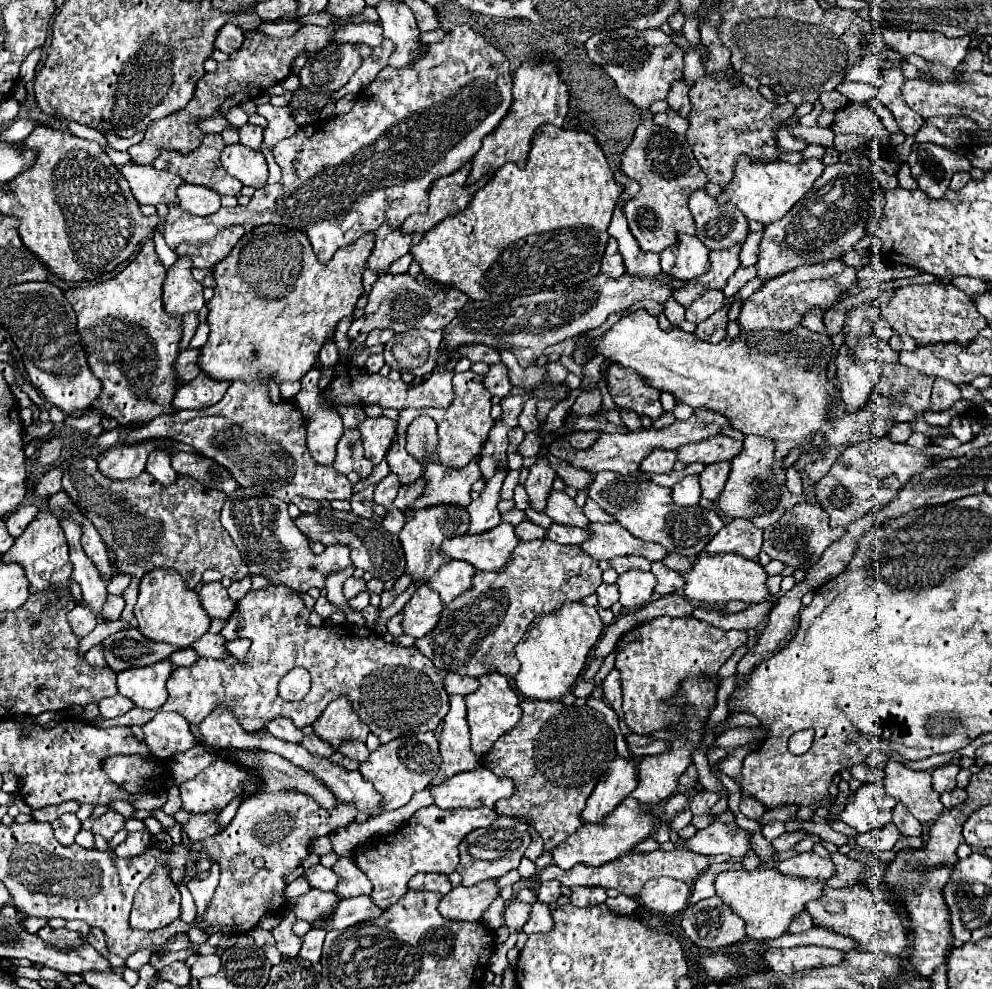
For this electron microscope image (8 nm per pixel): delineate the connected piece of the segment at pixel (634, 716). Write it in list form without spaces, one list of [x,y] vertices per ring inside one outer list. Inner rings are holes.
[[[661,616],[629,630],[617,644],[621,650],[615,660],[615,668],[621,672],[625,724],[635,734],[669,730],[665,724],[669,720],[677,720],[677,708],[669,708],[669,704],[661,704],[661,700],[669,700],[669,696],[681,688],[681,680],[685,676],[717,674],[717,670],[743,644],[747,644],[745,630],[721,630],[693,616]]]

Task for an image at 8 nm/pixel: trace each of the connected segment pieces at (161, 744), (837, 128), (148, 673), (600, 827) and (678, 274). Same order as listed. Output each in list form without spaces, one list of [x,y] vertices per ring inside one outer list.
[[[159,710],[153,720],[143,724],[143,734],[153,756],[157,756],[159,760],[167,760],[177,756],[179,752],[189,750],[197,740],[183,716],[163,710]]]
[[[851,102],[847,108],[839,110],[831,128],[835,134],[859,134],[877,144],[889,142],[889,132],[883,128],[867,102]]]
[[[161,660],[161,664],[151,664],[149,668],[129,668],[119,672],[119,694],[139,708],[159,708],[165,702],[165,682],[171,672],[171,660]]]
[[[629,796],[613,810],[613,814],[609,814],[605,824],[583,824],[581,828],[577,828],[577,832],[569,836],[565,844],[559,844],[553,850],[553,862],[565,870],[573,868],[579,862],[589,864],[589,866],[601,866],[633,850],[641,840],[645,840],[653,832],[655,822],[657,822],[657,816],[653,812],[641,812],[637,800]]]
[[[689,234],[679,236],[679,244],[661,252],[661,268],[677,280],[695,280],[709,270],[709,248]]]

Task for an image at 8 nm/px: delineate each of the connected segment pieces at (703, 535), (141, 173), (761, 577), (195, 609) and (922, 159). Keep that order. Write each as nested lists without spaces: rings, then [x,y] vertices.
[[[599,472],[587,494],[633,536],[645,542],[659,542],[669,554],[693,556],[701,552],[723,528],[723,520],[715,510],[705,510],[701,506],[681,506],[679,512],[679,506],[671,500],[671,488],[637,480],[633,476],[621,476],[619,472]]]
[[[125,164],[119,170],[127,178],[131,192],[139,204],[177,204],[175,190],[183,184],[177,174],[139,164]]]
[[[701,554],[701,558],[693,564],[693,570],[683,574],[683,578],[685,578],[685,596],[689,600],[699,600],[707,604],[725,604],[729,600],[759,604],[765,602],[769,596],[769,586],[767,586],[769,576],[765,568],[755,560],[741,558],[739,554],[723,554],[723,556]]]
[[[157,568],[145,574],[139,588],[139,600],[135,604],[135,618],[137,630],[145,638],[153,642],[177,644],[179,648],[189,648],[193,640],[199,640],[199,636],[207,634],[211,624],[211,618],[201,608],[197,594],[185,588],[181,576],[173,568]]]
[[[933,142],[913,144],[907,164],[919,188],[933,200],[941,200],[941,196],[945,196],[955,172],[971,170],[971,162],[965,156],[957,156],[949,148]]]

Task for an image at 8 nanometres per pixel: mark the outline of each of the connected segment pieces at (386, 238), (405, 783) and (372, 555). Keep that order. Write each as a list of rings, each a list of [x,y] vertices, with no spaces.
[[[383,224],[377,232],[375,232],[375,246],[371,250],[371,256],[367,260],[367,270],[377,272],[377,274],[385,274],[387,268],[399,260],[403,254],[409,252],[409,248],[413,244],[417,244],[423,236],[421,234],[407,234],[403,236],[399,230],[389,228],[387,224]]]
[[[425,732],[401,736],[391,740],[389,744],[379,746],[375,752],[371,752],[369,760],[359,766],[359,772],[383,796],[383,810],[395,810],[405,806],[415,792],[423,790],[435,778],[439,766],[441,766],[439,740],[435,738],[433,732]]]
[[[321,508],[313,514],[299,514],[295,518],[295,526],[309,538],[317,540],[323,546],[331,544],[345,544],[351,550],[353,564],[363,572],[369,572],[373,578],[379,580],[397,580],[405,572],[405,558],[401,556],[401,542],[397,536],[385,536],[385,528],[377,526],[373,520],[357,516],[353,510],[335,510],[335,508]]]

